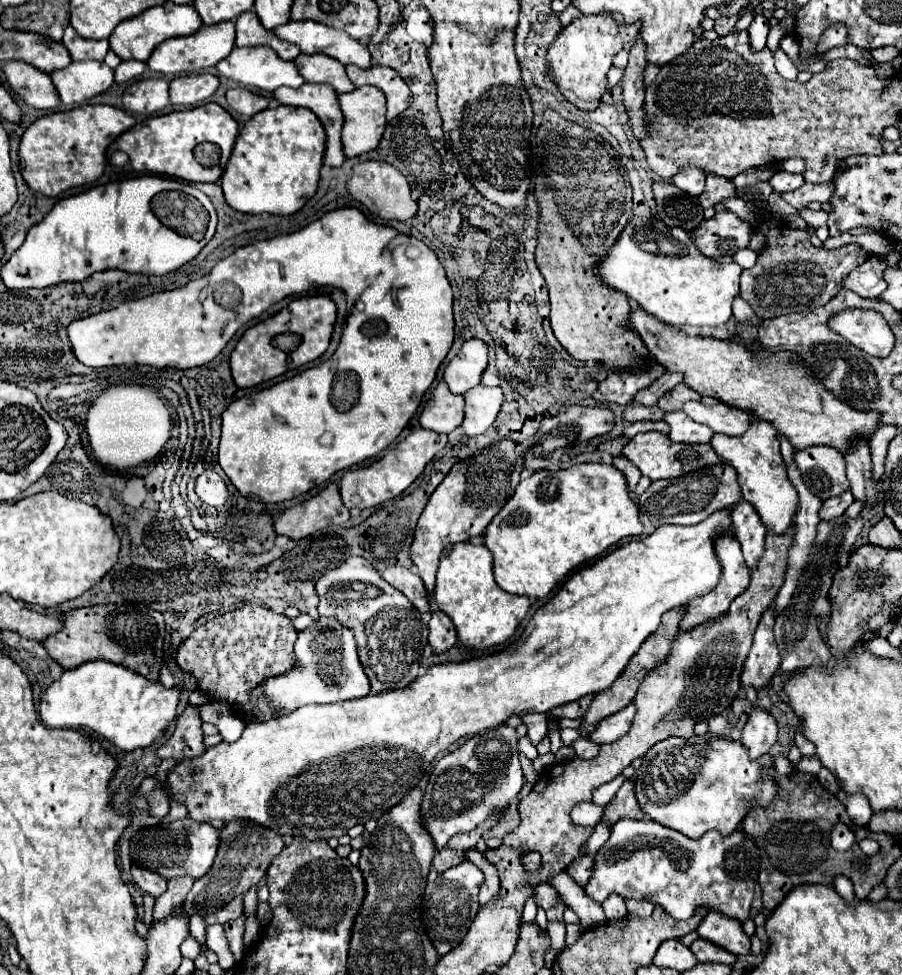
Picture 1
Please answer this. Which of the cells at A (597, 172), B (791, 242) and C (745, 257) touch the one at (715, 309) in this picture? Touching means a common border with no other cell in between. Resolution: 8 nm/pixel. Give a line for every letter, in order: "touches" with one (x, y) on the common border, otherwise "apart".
A: touches (606, 256)
B: touches (740, 281)
C: touches (738, 264)

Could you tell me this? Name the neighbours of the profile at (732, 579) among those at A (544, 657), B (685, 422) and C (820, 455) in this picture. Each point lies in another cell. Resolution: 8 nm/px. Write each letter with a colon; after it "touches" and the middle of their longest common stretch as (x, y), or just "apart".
A: touches (719, 562)
B: apart
C: apart

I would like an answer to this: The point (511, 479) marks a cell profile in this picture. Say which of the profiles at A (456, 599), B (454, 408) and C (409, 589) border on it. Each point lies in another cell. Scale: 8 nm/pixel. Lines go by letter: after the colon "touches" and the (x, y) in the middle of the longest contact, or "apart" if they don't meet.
A: touches (438, 564)
B: apart
C: touches (423, 583)

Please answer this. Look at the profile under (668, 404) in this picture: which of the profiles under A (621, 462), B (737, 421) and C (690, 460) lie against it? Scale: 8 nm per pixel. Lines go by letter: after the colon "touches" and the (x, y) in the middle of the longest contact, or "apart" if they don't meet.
A: apart
B: touches (690, 400)
C: apart

